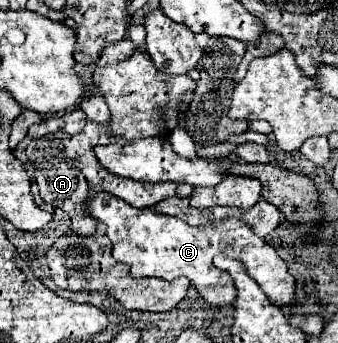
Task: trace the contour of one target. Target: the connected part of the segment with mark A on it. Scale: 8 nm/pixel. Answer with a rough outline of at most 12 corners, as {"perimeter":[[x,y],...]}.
{"perimeter":[[57,137],[31,139],[39,195],[71,217],[77,235],[97,223],[75,207],[89,195],[83,173]]}

